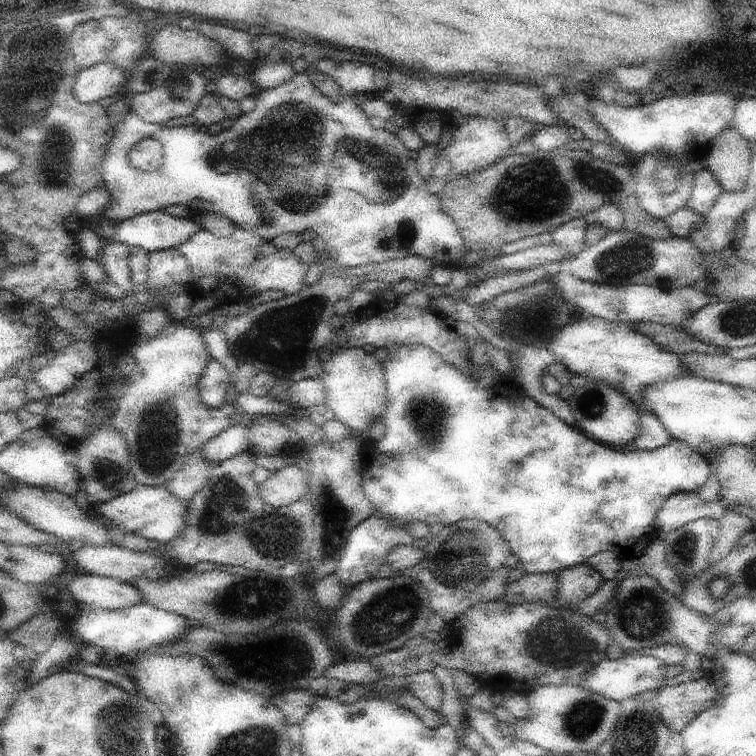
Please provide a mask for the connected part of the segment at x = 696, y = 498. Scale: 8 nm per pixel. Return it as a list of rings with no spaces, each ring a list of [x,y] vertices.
[[[677,492],[666,499],[656,518],[657,536],[665,539],[674,529],[702,517],[722,520],[727,508],[720,501],[704,502],[697,492]]]

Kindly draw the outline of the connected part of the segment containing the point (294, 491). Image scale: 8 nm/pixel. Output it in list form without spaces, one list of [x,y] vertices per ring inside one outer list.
[[[290,465],[271,472],[260,488],[260,498],[274,508],[282,508],[304,498],[309,492],[309,477],[299,467]]]

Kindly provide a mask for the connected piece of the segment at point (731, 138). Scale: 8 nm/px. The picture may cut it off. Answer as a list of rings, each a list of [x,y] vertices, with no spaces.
[[[728,124],[712,142],[703,164],[714,174],[718,184],[728,192],[740,192],[751,170],[752,147],[747,138]]]

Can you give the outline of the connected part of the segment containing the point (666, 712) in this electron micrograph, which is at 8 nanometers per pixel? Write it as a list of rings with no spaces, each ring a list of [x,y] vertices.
[[[710,678],[687,681],[662,687],[653,698],[656,712],[671,732],[684,732],[696,716],[708,710],[718,696],[718,689]]]

